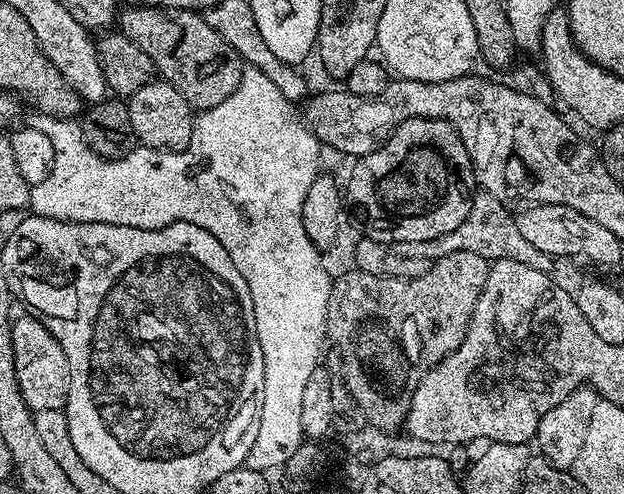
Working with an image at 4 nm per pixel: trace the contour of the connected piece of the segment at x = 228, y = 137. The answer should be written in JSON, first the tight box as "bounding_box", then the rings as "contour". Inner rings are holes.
{"bounding_box":[28,66,332,473],"contour":[[[247,66],[242,72],[242,80],[237,89],[234,90],[232,95],[228,97],[226,101],[220,101],[220,105],[216,105],[212,109],[201,112],[195,118],[194,128],[192,129],[192,141],[182,151],[154,151],[150,147],[144,147],[141,145],[135,146],[134,150],[130,151],[127,155],[123,155],[121,159],[101,159],[91,147],[89,147],[84,141],[82,136],[81,126],[74,119],[61,119],[60,117],[52,117],[51,115],[43,115],[41,113],[31,114],[31,119],[28,119],[29,126],[34,127],[40,133],[44,133],[44,137],[48,137],[48,141],[54,143],[54,168],[48,173],[48,177],[44,177],[44,181],[33,184],[30,189],[30,202],[28,204],[29,210],[33,214],[40,217],[48,217],[49,219],[59,219],[65,223],[107,223],[108,225],[128,225],[129,227],[135,227],[136,229],[160,229],[161,227],[167,227],[173,223],[191,223],[192,225],[200,225],[200,229],[208,229],[208,233],[212,233],[212,237],[216,237],[216,241],[220,241],[220,245],[224,245],[224,250],[227,251],[228,257],[232,257],[232,265],[236,265],[236,269],[240,269],[240,277],[244,277],[244,281],[248,281],[248,293],[252,297],[252,305],[254,306],[254,338],[258,340],[260,345],[260,353],[264,353],[264,393],[262,394],[262,408],[260,409],[260,425],[258,426],[258,432],[256,433],[256,441],[252,441],[252,449],[248,453],[248,457],[245,461],[245,466],[256,469],[263,473],[270,473],[273,467],[285,468],[289,461],[289,458],[296,453],[299,446],[304,442],[304,436],[302,434],[302,426],[300,425],[300,400],[302,394],[304,394],[304,385],[308,382],[308,377],[312,377],[315,367],[319,366],[320,360],[318,359],[322,355],[322,343],[324,347],[324,340],[326,339],[326,310],[328,309],[328,301],[330,300],[330,288],[332,286],[332,275],[326,272],[326,267],[322,264],[319,248],[315,247],[314,243],[308,237],[308,233],[304,229],[304,221],[302,220],[302,206],[304,205],[304,197],[308,193],[308,189],[312,189],[312,181],[320,174],[320,167],[318,167],[318,150],[320,150],[320,144],[318,138],[314,136],[313,130],[303,120],[294,113],[295,104],[284,97],[284,93],[280,89],[276,89],[276,85],[272,85],[272,81],[266,75],[262,75],[255,67]]]}

